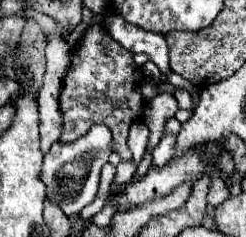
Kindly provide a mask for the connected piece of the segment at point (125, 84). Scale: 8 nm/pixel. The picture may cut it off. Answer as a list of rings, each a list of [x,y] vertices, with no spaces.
[[[94,25],[86,31],[80,45],[72,51],[70,69],[64,77],[64,87],[60,95],[60,109],[64,115],[64,131],[60,141],[74,141],[88,133],[94,123],[104,123],[114,133],[114,151],[122,161],[132,159],[128,151],[128,127],[142,117],[144,101],[138,93],[138,83],[142,81],[142,69],[134,65],[132,53],[118,45],[108,31]]]

